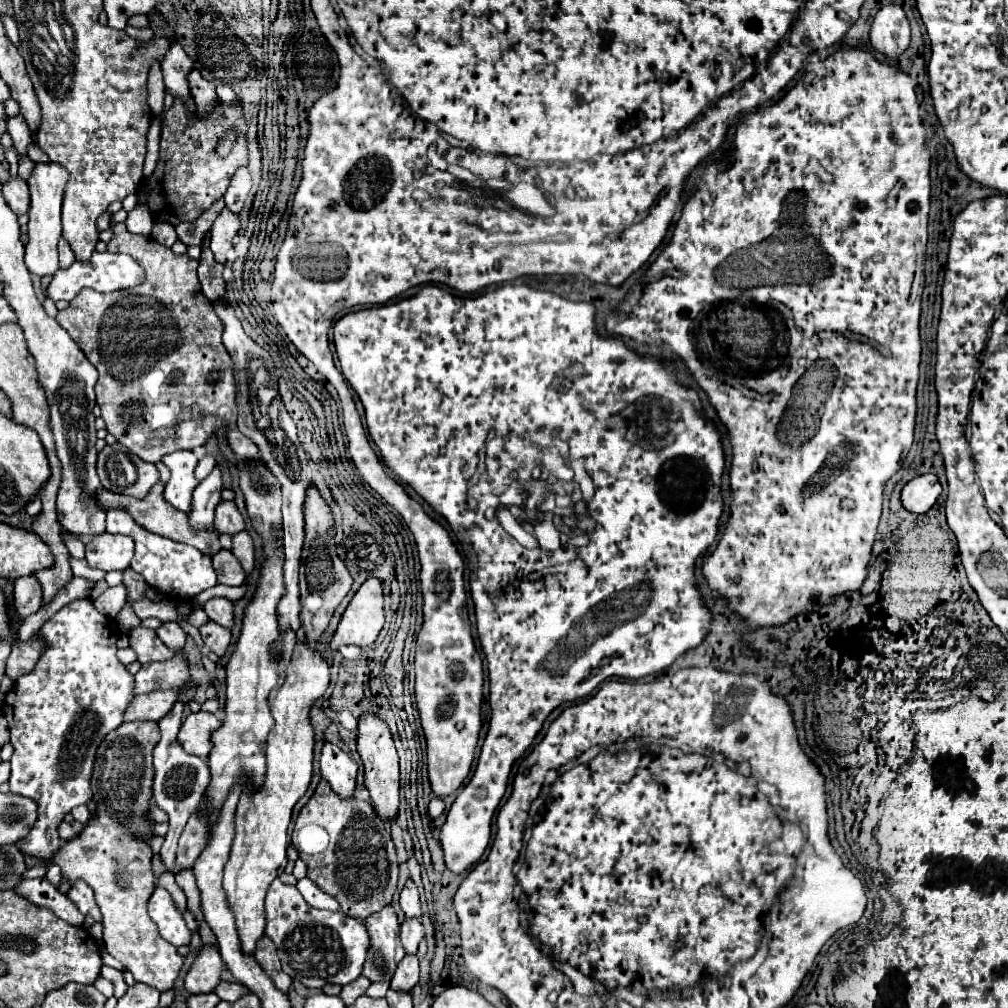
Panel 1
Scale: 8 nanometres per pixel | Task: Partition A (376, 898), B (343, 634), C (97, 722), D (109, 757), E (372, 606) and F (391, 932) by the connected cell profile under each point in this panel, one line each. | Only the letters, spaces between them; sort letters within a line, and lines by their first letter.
A
B E
C
D
F

